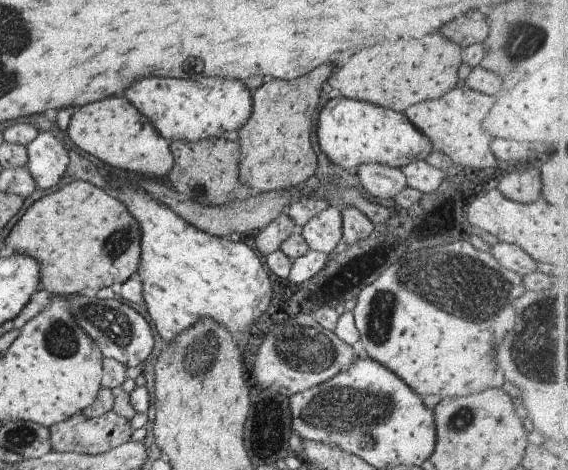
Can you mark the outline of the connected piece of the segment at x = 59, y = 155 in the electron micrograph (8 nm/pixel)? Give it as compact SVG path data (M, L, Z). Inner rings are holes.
M44 131L26 145L26 148L28 151L26 167L37 187L41 189L55 187L69 167L68 151L55 139L52 132Z

